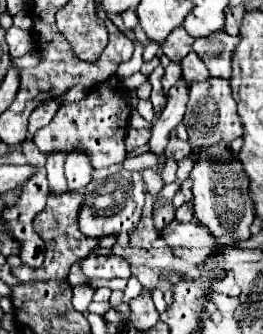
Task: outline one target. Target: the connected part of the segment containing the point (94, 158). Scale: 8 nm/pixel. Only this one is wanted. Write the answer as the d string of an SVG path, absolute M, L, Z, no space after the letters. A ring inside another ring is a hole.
M108 79L106 83L90 87L84 101L60 105L54 119L34 135L34 143L44 153L44 157L48 157L52 151L60 151L68 155L80 147L88 155L94 169L122 163L126 159L124 139L126 139L126 129L128 129L128 119L132 109L120 97L120 89L122 89L120 83Z

